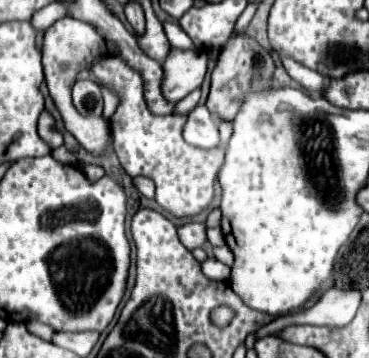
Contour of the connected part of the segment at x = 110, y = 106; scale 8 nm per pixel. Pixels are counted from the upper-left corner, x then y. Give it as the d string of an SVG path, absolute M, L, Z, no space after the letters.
M102 85L102 93L104 93L104 117L110 119L114 115L114 111L116 111L116 105L120 103L120 99L118 99L118 93L110 91L104 85Z

